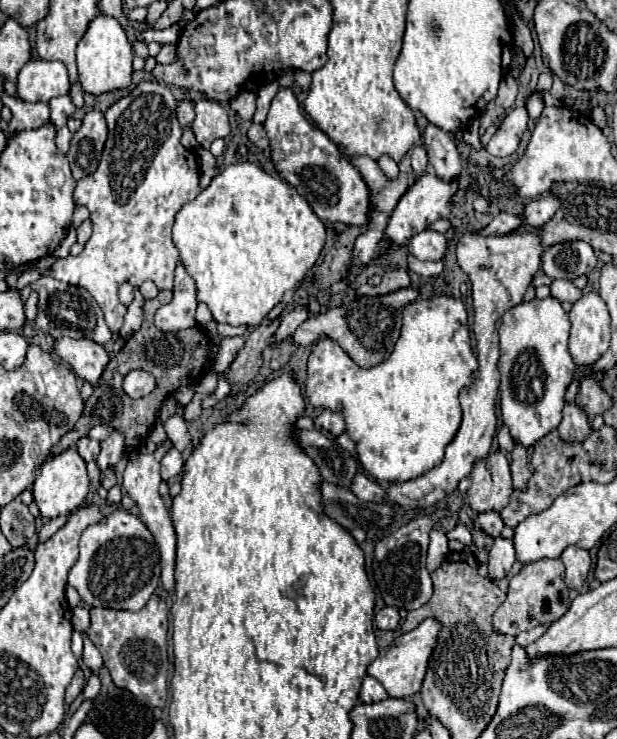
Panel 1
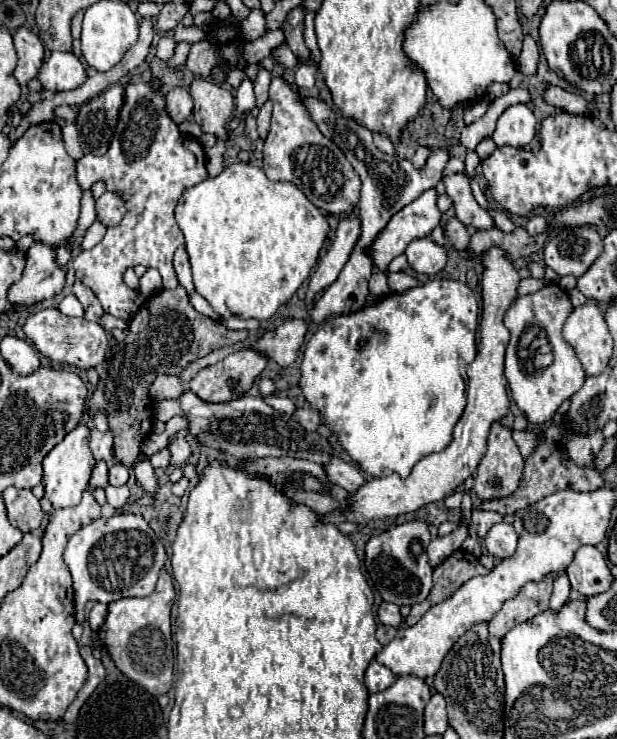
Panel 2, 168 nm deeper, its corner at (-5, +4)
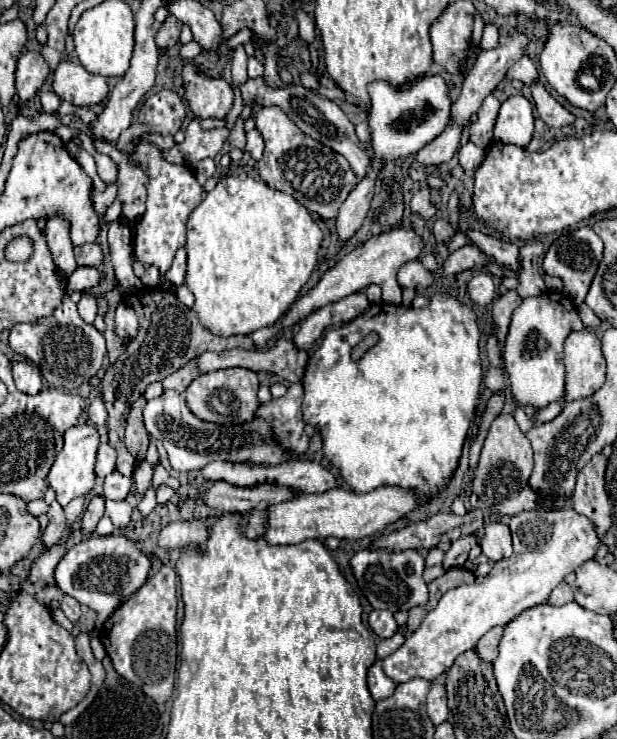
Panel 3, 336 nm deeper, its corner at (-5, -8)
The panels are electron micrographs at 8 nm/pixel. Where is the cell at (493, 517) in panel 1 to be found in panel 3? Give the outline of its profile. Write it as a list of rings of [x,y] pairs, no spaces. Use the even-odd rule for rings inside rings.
[[[465,535],[451,544],[451,547],[445,553],[443,567],[448,570],[453,567],[462,567],[468,559],[469,551],[477,544],[477,536]]]

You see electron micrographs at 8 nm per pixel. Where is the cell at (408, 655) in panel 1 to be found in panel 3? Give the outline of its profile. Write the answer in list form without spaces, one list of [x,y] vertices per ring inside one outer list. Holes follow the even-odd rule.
[[[573,508],[521,512],[511,518],[509,528],[513,534],[513,556],[495,562],[487,576],[477,576],[475,584],[461,584],[447,592],[425,616],[419,630],[399,650],[381,660],[383,672],[395,684],[411,678],[437,680],[453,666],[459,654],[475,648],[479,638],[491,628],[511,622],[527,608],[545,604],[553,588],[585,560],[591,560],[599,548],[595,524]]]

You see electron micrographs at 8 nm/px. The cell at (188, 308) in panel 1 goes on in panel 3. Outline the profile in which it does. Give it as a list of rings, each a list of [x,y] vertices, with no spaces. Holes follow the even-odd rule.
[[[179,248],[179,252],[175,254],[175,260],[167,272],[167,280],[173,282],[175,286],[183,286],[185,284],[185,272],[187,272],[187,256],[185,256],[185,250]]]

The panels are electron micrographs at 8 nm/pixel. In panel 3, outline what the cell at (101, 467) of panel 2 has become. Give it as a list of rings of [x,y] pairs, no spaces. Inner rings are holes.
[[[93,494],[89,498],[89,504],[87,504],[87,510],[81,518],[81,530],[85,534],[91,534],[99,522],[99,518],[105,514],[105,496],[103,494]]]

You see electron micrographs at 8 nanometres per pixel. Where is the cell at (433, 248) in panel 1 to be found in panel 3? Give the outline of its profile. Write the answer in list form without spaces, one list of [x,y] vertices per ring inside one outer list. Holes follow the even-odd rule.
[[[409,260],[399,268],[397,274],[399,284],[405,288],[415,288],[417,292],[423,292],[433,284],[433,272],[429,272],[421,260]]]

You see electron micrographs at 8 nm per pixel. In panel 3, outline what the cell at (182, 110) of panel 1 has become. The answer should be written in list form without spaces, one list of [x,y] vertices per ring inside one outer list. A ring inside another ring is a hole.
[[[161,90],[145,100],[139,120],[145,126],[145,132],[157,134],[175,134],[181,130],[183,120],[187,118],[187,104],[173,90]]]

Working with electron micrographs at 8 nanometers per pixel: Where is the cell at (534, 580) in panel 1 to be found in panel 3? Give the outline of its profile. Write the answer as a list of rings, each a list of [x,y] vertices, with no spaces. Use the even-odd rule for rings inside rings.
[[[495,626],[495,628],[491,628],[491,632],[487,632],[487,634],[479,640],[475,652],[479,654],[481,660],[487,660],[487,662],[493,662],[493,660],[495,660],[495,656],[497,656],[497,646],[499,646],[499,642],[501,642],[503,630],[505,630],[503,626]]]

